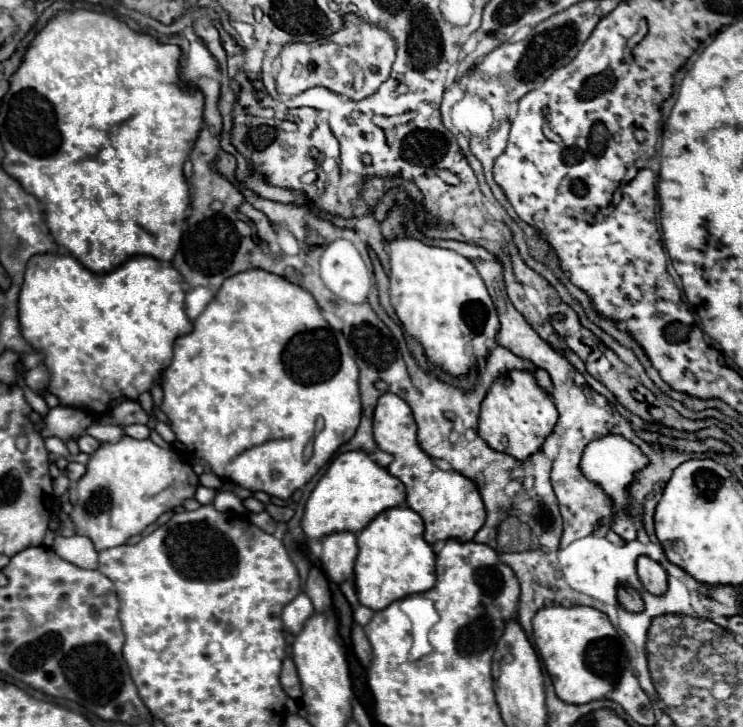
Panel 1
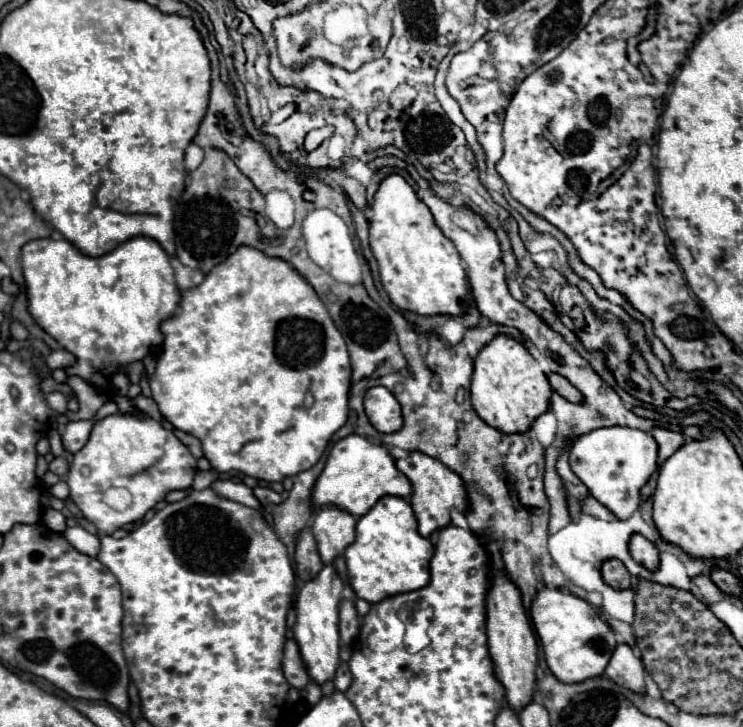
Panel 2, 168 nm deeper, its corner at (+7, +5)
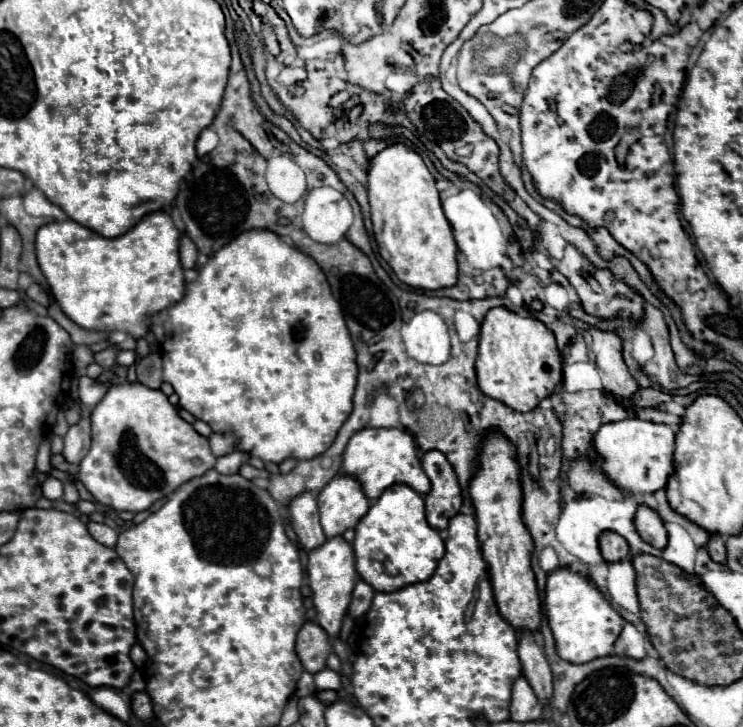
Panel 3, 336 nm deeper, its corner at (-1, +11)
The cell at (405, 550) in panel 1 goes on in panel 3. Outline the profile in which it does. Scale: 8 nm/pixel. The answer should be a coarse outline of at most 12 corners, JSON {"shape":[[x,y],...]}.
{"shape":[[391,485],[355,527],[375,591],[427,581],[445,553],[423,497]]}

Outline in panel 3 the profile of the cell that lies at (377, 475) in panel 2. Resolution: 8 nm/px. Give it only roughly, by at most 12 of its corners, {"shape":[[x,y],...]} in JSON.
{"shape":[[365,427],[343,453],[371,501],[405,483],[431,481],[411,431]]}

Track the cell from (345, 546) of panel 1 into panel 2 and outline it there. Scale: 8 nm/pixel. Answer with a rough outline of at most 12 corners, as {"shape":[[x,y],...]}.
{"shape":[[331,505],[315,513],[311,533],[323,565],[355,541],[357,519]]}

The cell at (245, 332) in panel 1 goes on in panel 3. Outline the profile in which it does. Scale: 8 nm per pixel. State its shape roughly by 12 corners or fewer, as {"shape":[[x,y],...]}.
{"shape":[[267,229],[199,267],[163,381],[236,450],[327,451],[355,349]]}

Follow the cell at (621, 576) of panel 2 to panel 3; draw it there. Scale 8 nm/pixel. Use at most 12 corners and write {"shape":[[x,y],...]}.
{"shape":[[615,531],[599,535],[605,561],[629,557],[629,543]]}

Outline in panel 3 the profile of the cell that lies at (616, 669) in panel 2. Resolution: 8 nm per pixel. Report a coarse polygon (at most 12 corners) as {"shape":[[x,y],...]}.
{"shape":[[623,625],[615,655],[643,659],[645,637],[635,625]]}

